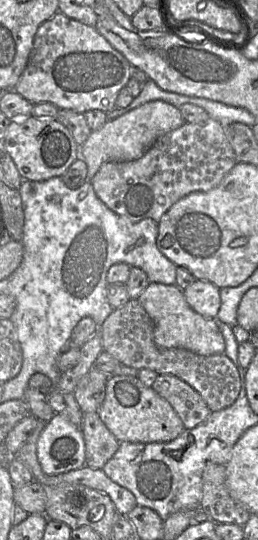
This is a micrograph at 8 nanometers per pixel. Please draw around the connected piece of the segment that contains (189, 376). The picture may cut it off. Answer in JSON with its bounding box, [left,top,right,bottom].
[98,298,240,412]

